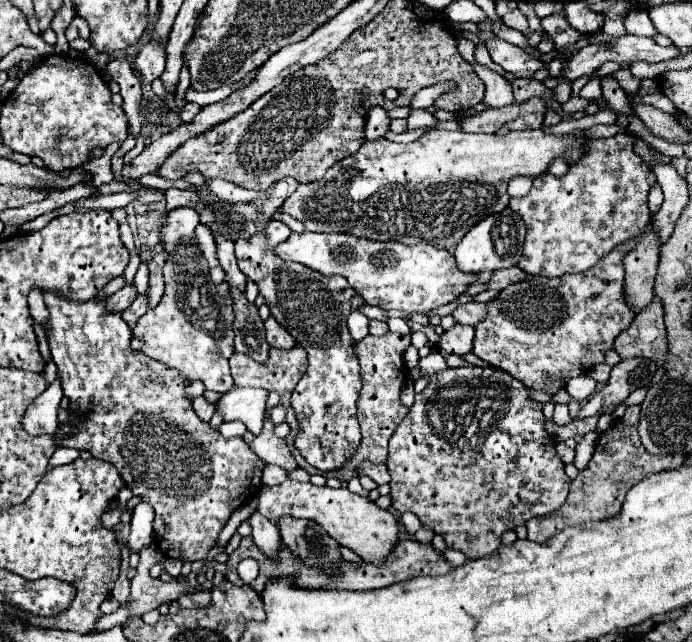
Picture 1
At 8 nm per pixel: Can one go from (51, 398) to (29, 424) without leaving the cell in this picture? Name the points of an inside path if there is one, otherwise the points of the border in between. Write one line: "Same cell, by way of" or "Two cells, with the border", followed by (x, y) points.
Same cell, by way of (41, 411)

